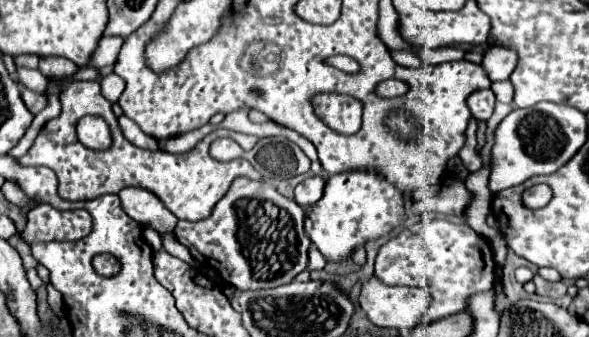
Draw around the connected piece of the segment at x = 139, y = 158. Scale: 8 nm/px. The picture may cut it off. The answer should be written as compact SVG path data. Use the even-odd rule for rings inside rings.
M74 81L64 87L60 93L62 113L48 121L40 135L36 137L32 149L18 159L20 165L46 165L58 177L58 195L66 201L88 201L106 193L120 193L124 187L142 187L154 193L166 209L170 209L178 219L200 221L212 213L212 207L226 195L228 187L236 177L262 179L262 175L246 161L216 161L210 155L210 143L218 137L234 139L244 151L250 149L250 139L258 139L256 135L242 135L226 129L216 129L202 143L198 143L192 151L182 155L172 155L168 151L144 151L132 145L120 131L118 119L112 113L112 103L102 97L98 81ZM84 115L100 115L106 119L112 131L112 147L106 151L92 151L84 147L76 137L76 123Z

